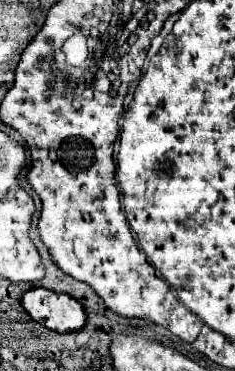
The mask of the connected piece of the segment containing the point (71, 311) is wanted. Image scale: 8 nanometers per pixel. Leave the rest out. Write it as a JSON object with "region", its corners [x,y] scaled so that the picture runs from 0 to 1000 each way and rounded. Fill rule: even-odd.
{"region":[[[140,776],[89,803],[98,830],[132,857],[234,895],[319,895],[362,879],[370,841],[294,792],[251,792],[200,776]]]}

